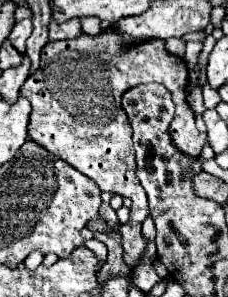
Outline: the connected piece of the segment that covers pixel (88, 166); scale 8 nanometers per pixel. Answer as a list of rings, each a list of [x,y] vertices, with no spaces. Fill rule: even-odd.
[[[105,28],[97,36],[81,32],[81,36],[73,40],[47,42],[41,50],[41,70],[29,76],[21,88],[21,96],[27,98],[33,108],[27,138],[89,176],[101,190],[119,192],[133,200],[129,224],[121,226],[123,258],[129,266],[135,266],[135,258],[143,252],[141,222],[147,218],[149,208],[145,190],[137,180],[131,140],[133,130],[125,110],[121,108],[121,96],[143,82],[161,82],[173,94],[177,114],[170,124],[169,133],[179,150],[197,158],[207,144],[207,136],[201,136],[195,128],[195,114],[185,100],[187,66],[179,56],[167,52],[165,40],[153,38],[123,46],[123,34],[115,28]]]

